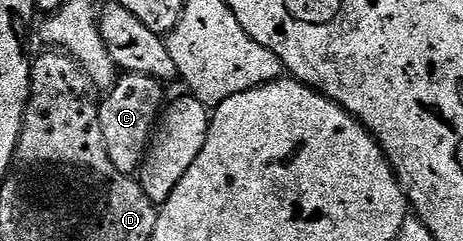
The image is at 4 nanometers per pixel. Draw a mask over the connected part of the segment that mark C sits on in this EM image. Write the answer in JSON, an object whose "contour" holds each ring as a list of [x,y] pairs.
{"contour":[[[123,73],[102,96],[99,105],[101,133],[105,137],[105,149],[109,153],[109,161],[123,175],[134,176],[143,164],[152,136],[156,132],[156,123],[165,106],[163,99],[164,84],[148,75],[132,75]]]}

